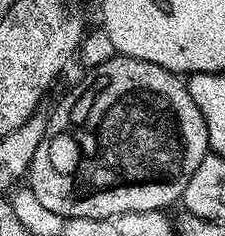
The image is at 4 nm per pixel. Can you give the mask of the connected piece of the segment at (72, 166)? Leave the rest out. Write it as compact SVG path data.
M111 54L108 60L103 60L83 80L83 92L75 97L67 96L55 108L55 113L50 113L50 123L53 127L41 138L37 150L33 154L33 162L27 170L26 183L37 194L37 198L44 206L53 210L53 214L61 214L65 218L97 218L104 220L117 214L126 212L158 212L170 209L170 204L182 197L185 186L189 186L189 178L193 178L193 170L201 166L201 162L209 154L207 143L209 134L205 126L205 118L201 118L201 110L197 110L197 102L189 95L187 81L182 75L165 70L153 62L145 62L141 58Z

